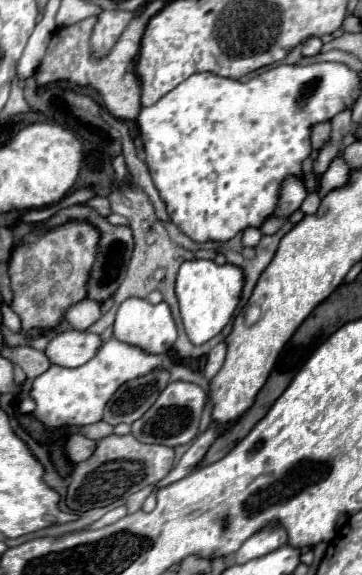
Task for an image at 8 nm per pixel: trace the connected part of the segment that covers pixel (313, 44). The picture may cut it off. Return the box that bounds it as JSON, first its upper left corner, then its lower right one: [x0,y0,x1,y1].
[302,38,322,58]

